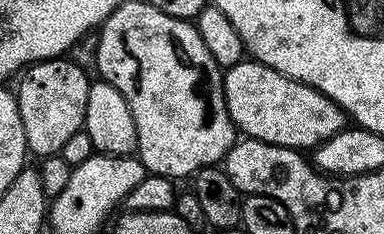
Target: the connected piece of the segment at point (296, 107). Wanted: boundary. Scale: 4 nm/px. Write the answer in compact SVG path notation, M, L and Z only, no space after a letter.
M252 58L224 69L225 101L238 133L251 140L271 142L298 150L312 150L346 127L343 109L319 90L290 76L279 74Z

